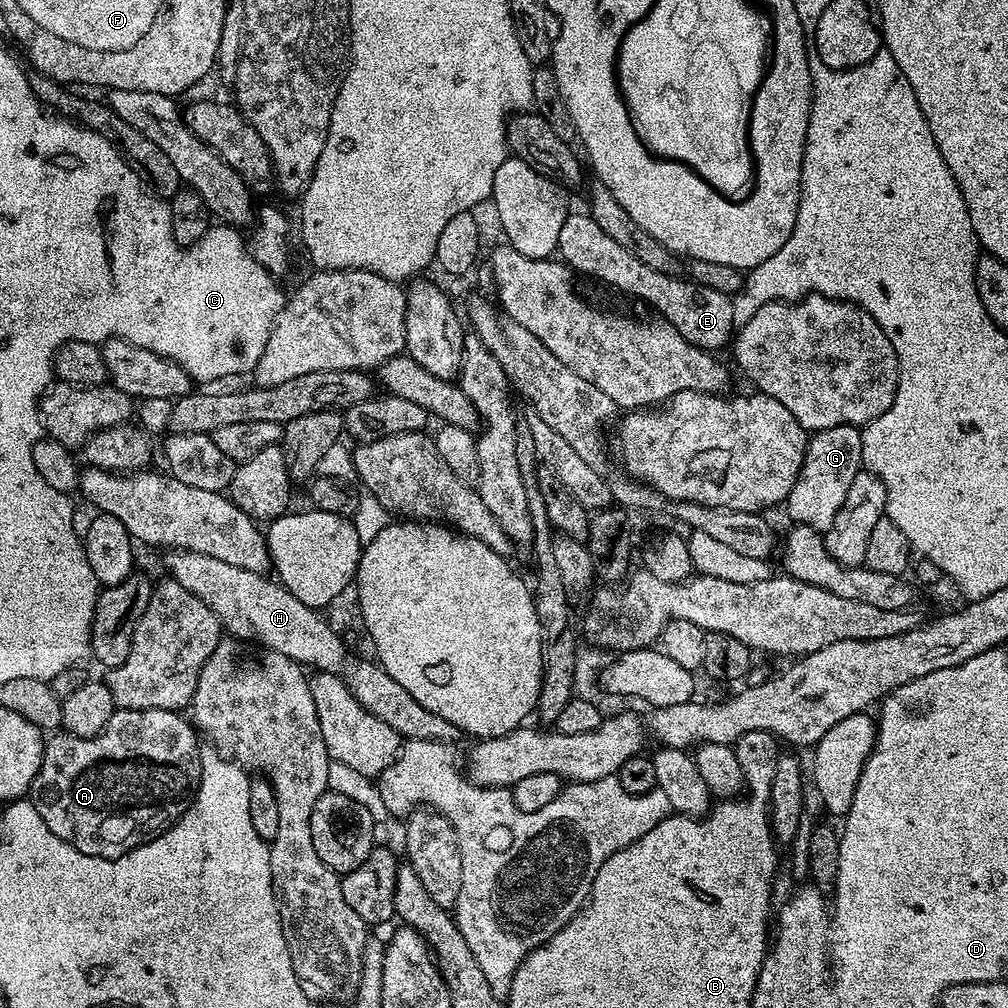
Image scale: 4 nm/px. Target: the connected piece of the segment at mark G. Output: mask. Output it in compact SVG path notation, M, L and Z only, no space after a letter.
M843 424L817 432L809 439L804 465L786 501L786 509L796 524L805 524L821 534L834 526L834 518L838 518L838 510L842 510L846 494L854 482L854 474L862 471L860 434L857 425Z

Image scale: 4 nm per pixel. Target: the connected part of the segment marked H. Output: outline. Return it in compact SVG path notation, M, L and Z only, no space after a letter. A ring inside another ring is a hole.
M172 550L165 556L168 556L164 560L168 567L167 575L190 590L194 598L206 602L227 633L229 631L238 638L254 636L269 652L282 654L303 667L314 666L315 671L341 677L359 704L386 722L403 739L451 744L461 739L462 733L452 722L431 713L410 698L410 694L390 678L379 663L350 653L334 626L315 609L300 602L282 583L275 579L267 580L269 577L263 572L242 570L206 554Z

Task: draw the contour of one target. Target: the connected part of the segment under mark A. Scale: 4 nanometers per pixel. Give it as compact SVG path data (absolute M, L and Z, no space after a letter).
M122 708L112 715L110 722L106 722L104 729L96 736L90 738L78 738L67 734L56 734L53 740L49 739L44 746L44 757L40 763L38 774L34 778L30 789L31 803L42 814L42 822L50 826L58 838L62 838L68 843L70 848L76 849L81 856L97 856L113 860L130 850L134 850L138 845L144 844L148 840L153 840L156 836L161 836L165 830L172 824L177 824L180 816L192 805L192 800L196 797L196 792L200 789L200 750L201 741L196 741L198 732L187 719L183 720L180 712L171 712L161 708L151 708L150 710L130 710Z

